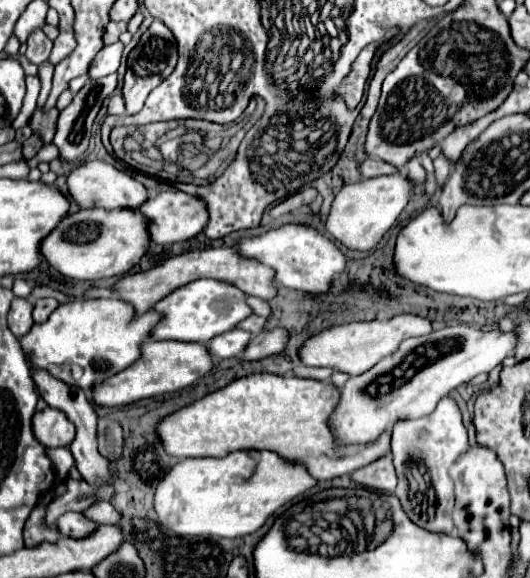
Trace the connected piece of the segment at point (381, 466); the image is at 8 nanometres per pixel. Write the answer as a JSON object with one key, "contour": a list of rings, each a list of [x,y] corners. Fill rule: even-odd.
{"contour":[[[385,455],[383,459],[369,463],[367,467],[357,469],[355,473],[351,473],[351,479],[363,487],[375,489],[375,491],[387,491],[393,493],[397,487],[397,475],[395,475],[395,467],[393,467],[393,459],[391,455]]]}

